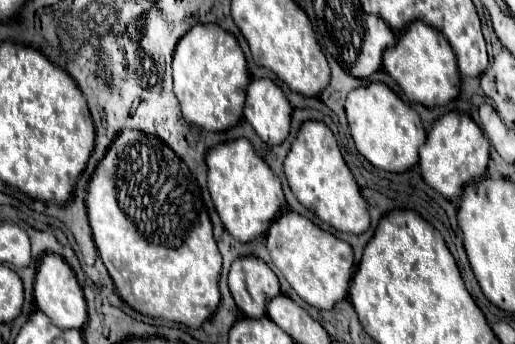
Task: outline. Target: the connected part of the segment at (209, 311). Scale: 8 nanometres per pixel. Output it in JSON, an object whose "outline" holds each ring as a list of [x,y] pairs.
{"outline":[[[125,129],[97,165],[87,189],[87,213],[93,239],[121,299],[141,315],[163,317],[187,327],[201,327],[221,305],[221,255],[213,239],[211,221],[201,191],[187,165],[161,139]]]}

